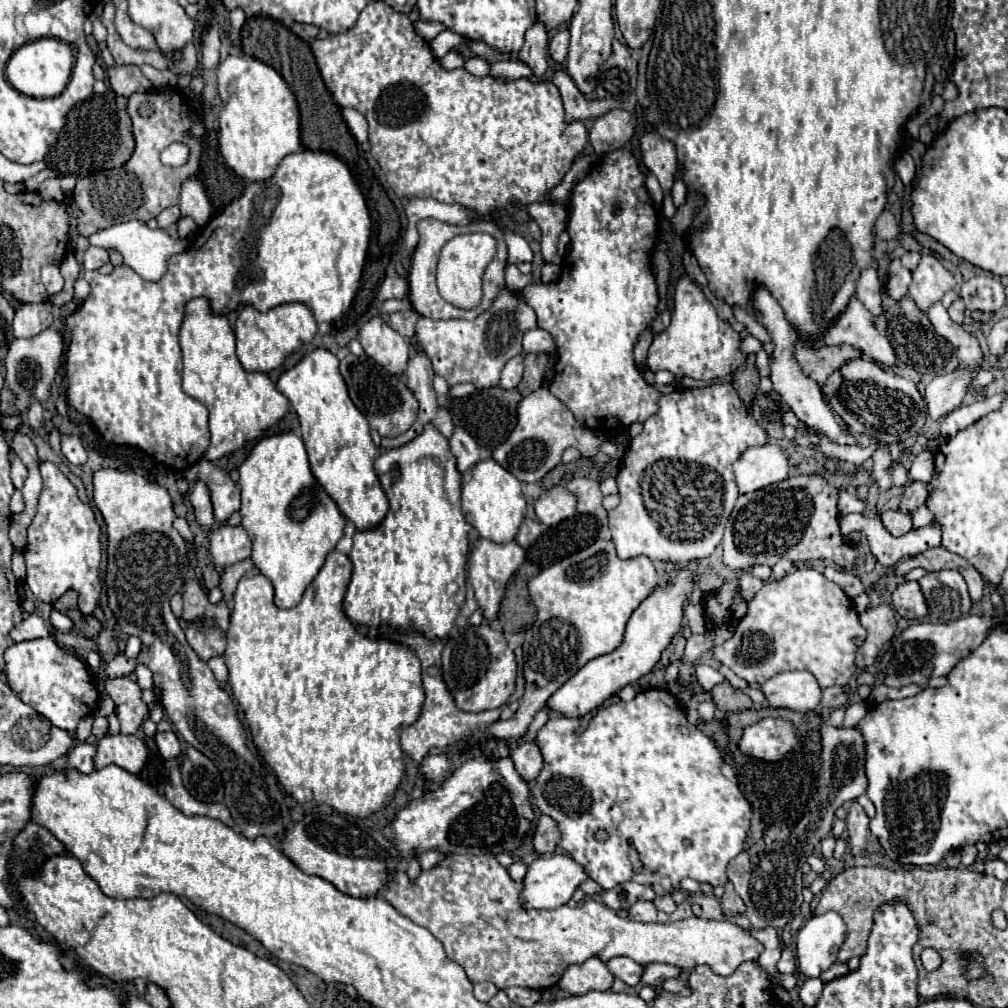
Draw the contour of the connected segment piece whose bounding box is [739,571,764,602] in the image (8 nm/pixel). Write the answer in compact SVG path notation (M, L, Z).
M750 571L745 572L740 578L740 593L746 602L749 602L751 598L761 589L763 586L762 580L754 578Z

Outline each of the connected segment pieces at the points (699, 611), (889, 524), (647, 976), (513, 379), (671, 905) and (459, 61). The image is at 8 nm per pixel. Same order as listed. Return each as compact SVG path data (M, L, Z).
M687 606L685 610L687 614L687 622L691 626L691 632L693 634L701 634L707 631L707 620L705 620L705 614L703 614L703 608L695 608L695 606Z
M899 510L883 512L881 514L881 522L889 530L891 536L903 536L903 534L907 534L911 530L911 516L903 514Z
M647 964L645 972L641 974L641 984L647 986L661 986L663 980L667 978L675 978L681 970L669 964Z
M513 356L501 372L499 386L505 390L513 390L521 382L521 374L523 374L523 356Z
M671 894L655 896L653 904L655 904L655 908L657 908L657 910L663 910L663 912L667 912L667 914L671 914L671 912L677 908L677 904L675 904L675 902L673 902L673 898L671 898Z
M457 52L445 54L439 62L441 62L441 66L447 68L447 70L455 70L455 68L461 68L461 66L463 66L463 58L461 58Z

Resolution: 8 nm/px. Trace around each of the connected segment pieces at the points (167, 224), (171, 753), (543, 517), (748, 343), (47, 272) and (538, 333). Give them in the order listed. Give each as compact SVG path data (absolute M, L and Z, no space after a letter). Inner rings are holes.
M169 206L167 210L163 210L163 212L157 216L157 224L159 224L163 230L167 230L167 228L171 228L173 224L177 224L179 218L181 218L179 206Z
M169 730L169 732L157 732L155 734L155 742L157 742L157 748L159 748L159 752L161 752L161 756L165 760L175 758L181 752L179 738L177 738L177 734L173 730Z
M563 484L553 486L547 490L537 502L535 502L535 514L537 520L545 526L555 526L565 518L571 518L575 514L577 498L565 490Z
M747 336L745 340L741 340L739 348L741 348L741 352L743 352L745 356L749 356L749 354L755 354L755 352L761 350L761 342L759 342L757 338L753 338L753 336Z
M47 264L45 268L41 268L41 280L49 294L57 294L63 290L63 276L59 272L59 266L55 264Z
M533 328L533 330L527 330L523 336L523 350L525 352L549 352L549 354L553 354L555 344L553 344L553 338L549 332L545 332L541 328Z

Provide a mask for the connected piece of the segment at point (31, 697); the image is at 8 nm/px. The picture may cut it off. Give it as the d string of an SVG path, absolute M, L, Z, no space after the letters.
M53 636L13 644L5 652L5 664L7 682L13 692L57 728L73 734L77 722L97 710L99 690L95 678L89 674L85 664L75 654L61 648Z

